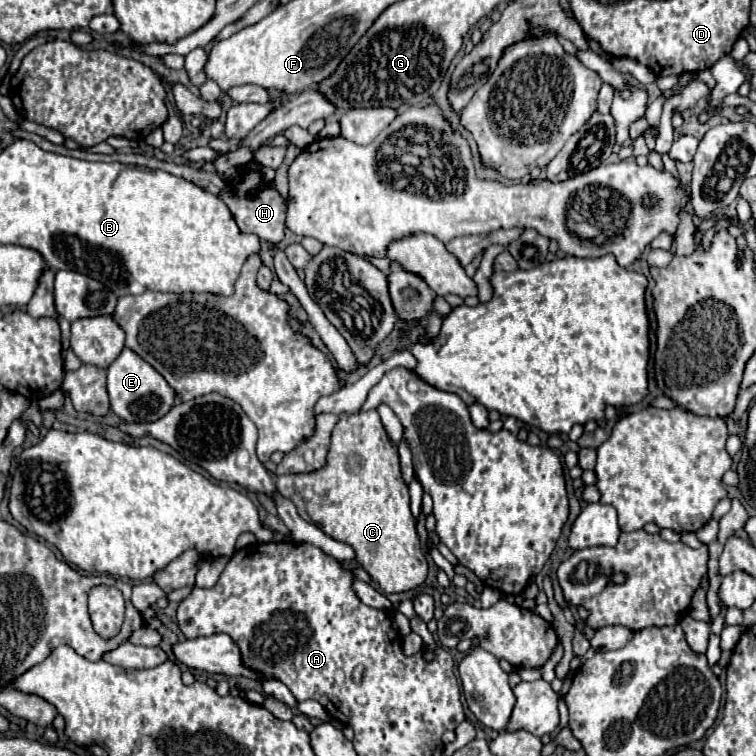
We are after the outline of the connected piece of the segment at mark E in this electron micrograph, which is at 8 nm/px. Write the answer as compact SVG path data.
M127 347L107 369L107 391L111 397L113 413L127 423L157 421L163 415L167 415L167 411L173 407L175 401L175 391L169 387L163 375L159 375L147 361L143 361L137 353L133 353Z

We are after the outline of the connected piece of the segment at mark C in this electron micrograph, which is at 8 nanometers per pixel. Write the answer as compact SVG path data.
M377 411L341 415L331 435L327 465L313 473L281 475L275 479L275 485L285 499L295 503L299 515L305 521L319 525L325 535L351 545L357 553L359 565L371 575L373 581L379 583L385 593L411 591L427 579L427 559L415 531L415 519L409 507L409 487L401 477L397 445L383 429Z

